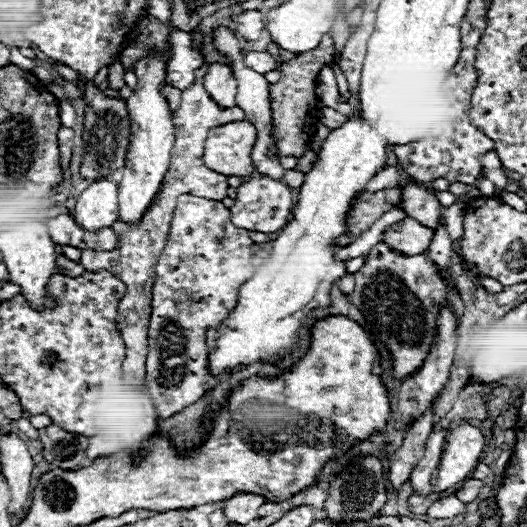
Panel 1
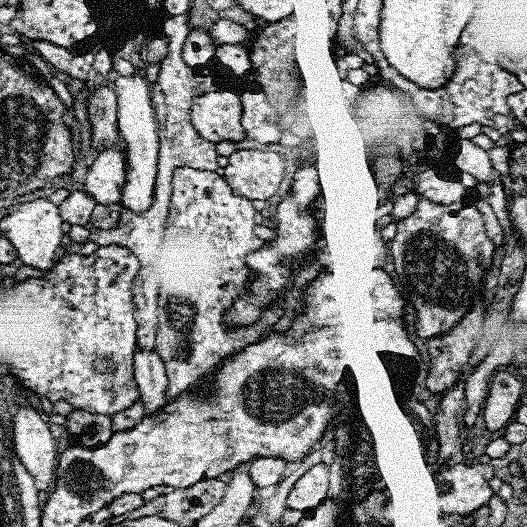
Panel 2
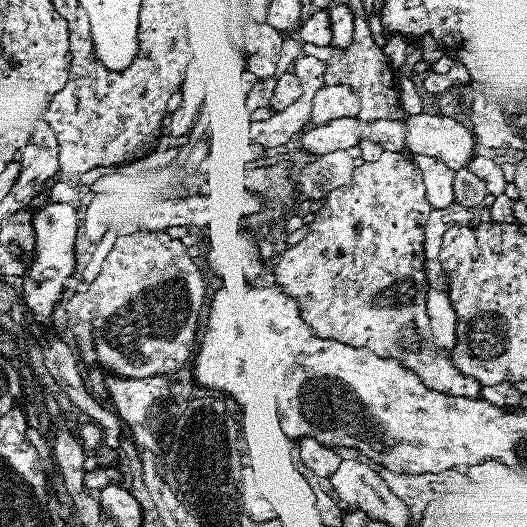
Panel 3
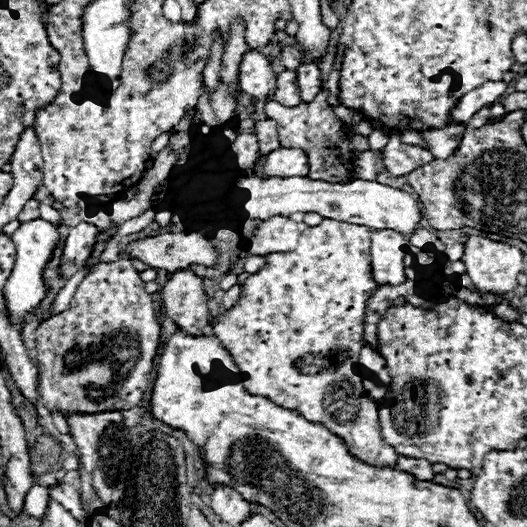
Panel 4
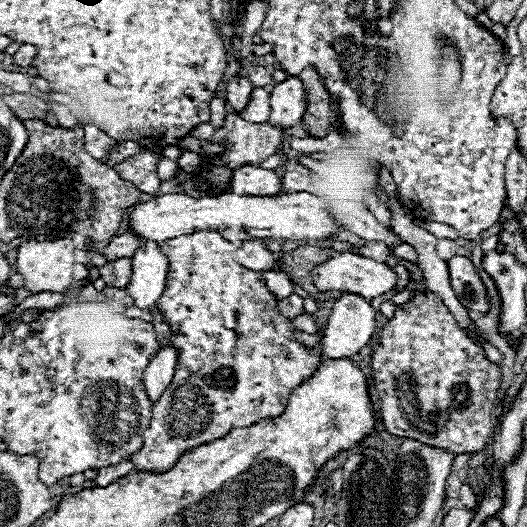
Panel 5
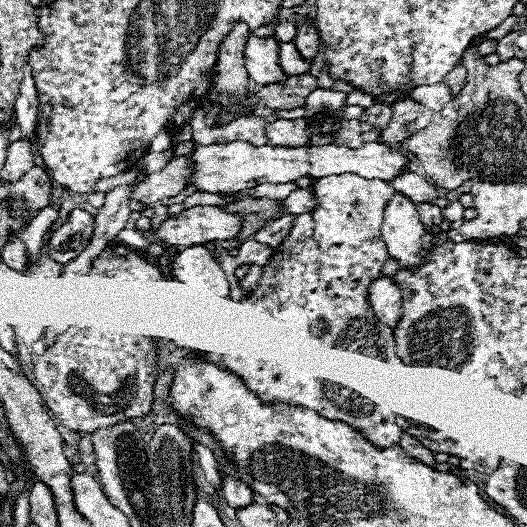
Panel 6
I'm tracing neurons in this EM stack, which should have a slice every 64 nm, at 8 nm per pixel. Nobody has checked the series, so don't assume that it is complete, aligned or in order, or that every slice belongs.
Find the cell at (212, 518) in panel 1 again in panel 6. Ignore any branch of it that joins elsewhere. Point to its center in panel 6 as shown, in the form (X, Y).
(256, 517)

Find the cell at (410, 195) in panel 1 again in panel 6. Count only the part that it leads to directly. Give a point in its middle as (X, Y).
(71, 238)

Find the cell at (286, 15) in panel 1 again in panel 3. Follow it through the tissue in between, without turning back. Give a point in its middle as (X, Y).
(284, 13)

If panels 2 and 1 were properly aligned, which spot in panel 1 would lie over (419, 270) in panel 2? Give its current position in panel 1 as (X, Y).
(382, 319)

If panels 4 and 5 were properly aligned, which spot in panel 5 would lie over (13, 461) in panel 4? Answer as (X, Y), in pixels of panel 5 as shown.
(510, 495)

